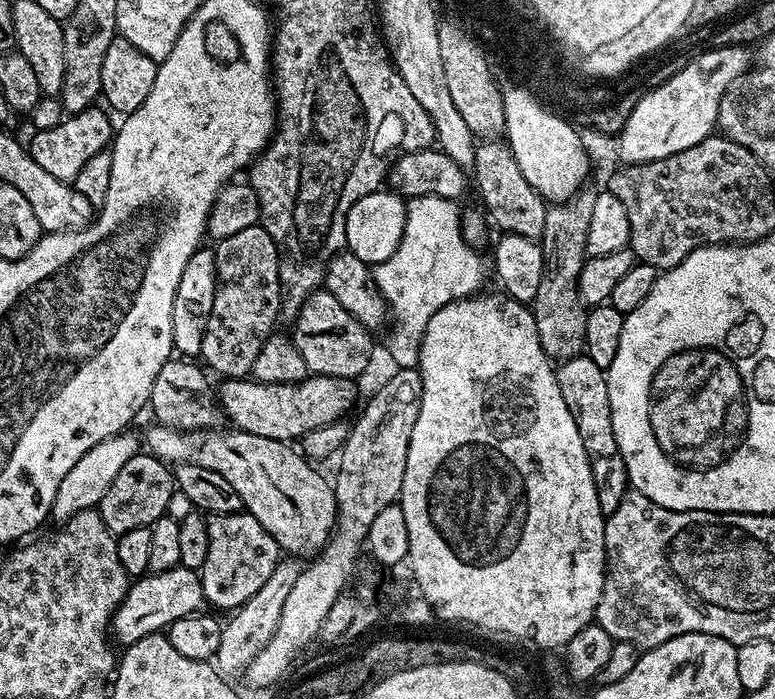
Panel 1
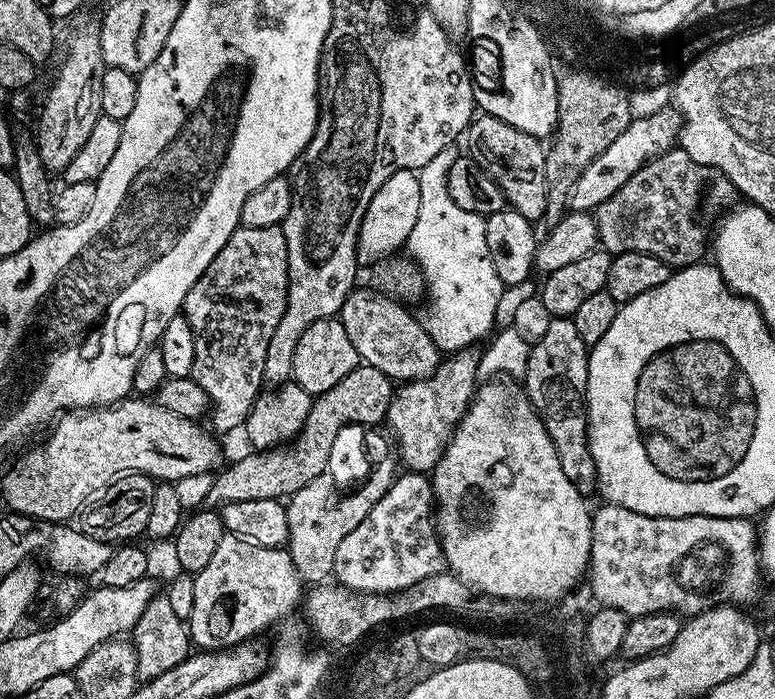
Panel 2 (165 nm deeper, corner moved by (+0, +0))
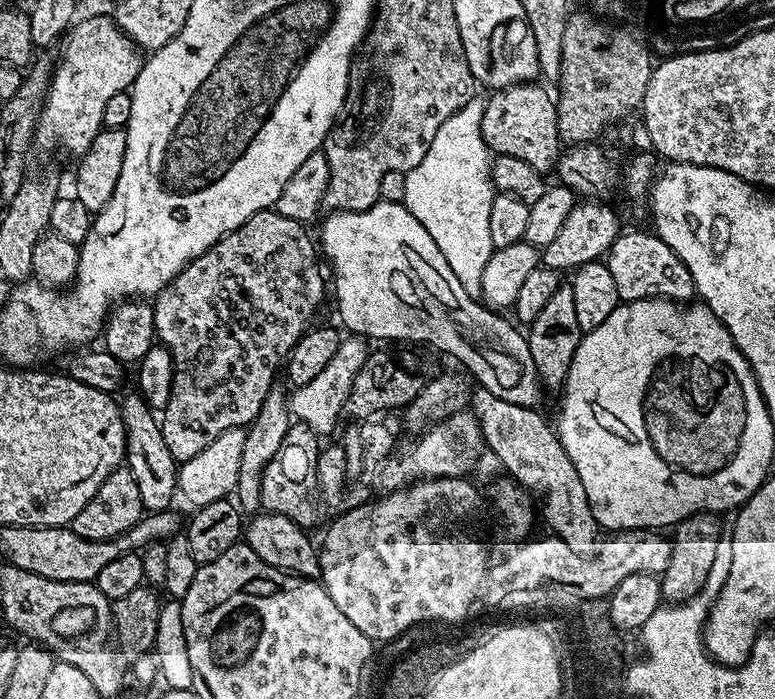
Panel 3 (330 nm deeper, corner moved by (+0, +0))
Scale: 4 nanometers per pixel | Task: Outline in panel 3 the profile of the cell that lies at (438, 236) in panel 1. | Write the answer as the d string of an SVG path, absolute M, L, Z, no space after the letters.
M473 98L466 102L434 134L418 166L403 177L402 203L434 240L442 258L454 272L465 292L480 292L480 279L486 262L493 254L490 238L490 206L494 185L490 179L490 149L480 133L485 101Z

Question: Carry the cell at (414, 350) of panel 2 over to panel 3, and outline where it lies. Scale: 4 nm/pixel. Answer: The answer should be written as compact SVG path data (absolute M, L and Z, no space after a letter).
M477 387L472 393L470 401L471 411L480 421L480 432L484 435L487 451L500 459L500 468L508 471L517 485L526 489L533 497L544 503L544 520L548 523L547 531L557 536L574 554L591 556L596 550L598 541L602 536L602 529L594 518L594 510L590 510L590 502L586 498L586 489L582 486L582 478L578 478L578 470L574 470L574 462L570 462L570 454L562 446L555 427L536 408L518 406L514 402L506 402L502 398L494 398L490 390Z

